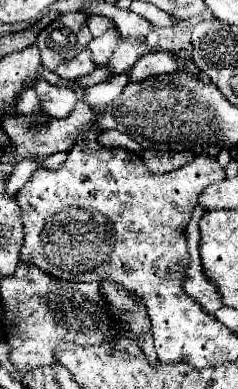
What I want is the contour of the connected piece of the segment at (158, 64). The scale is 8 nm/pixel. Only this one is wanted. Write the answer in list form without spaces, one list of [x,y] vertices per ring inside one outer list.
[[[151,53],[139,59],[135,67],[129,73],[129,83],[137,83],[155,75],[165,75],[175,71],[175,59],[171,59],[169,53]]]

